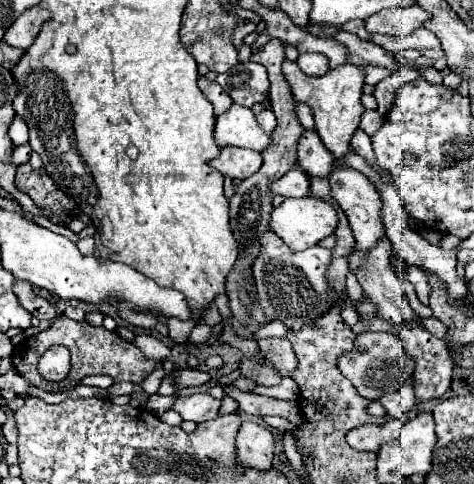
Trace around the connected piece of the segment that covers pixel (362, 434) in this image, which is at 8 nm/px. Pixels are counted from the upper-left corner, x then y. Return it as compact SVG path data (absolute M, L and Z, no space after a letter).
M390 419L384 425L362 425L362 427L356 427L346 435L346 441L356 451L378 453L380 445L384 441L390 441L390 439L398 437L398 431L402 431L402 421Z

